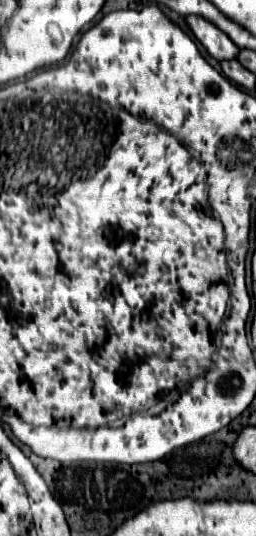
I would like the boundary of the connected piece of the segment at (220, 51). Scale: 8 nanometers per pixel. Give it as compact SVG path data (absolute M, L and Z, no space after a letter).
M187 16L185 20L187 20L189 28L193 30L195 38L205 46L205 50L209 52L211 58L215 58L219 62L237 58L239 48L217 26L209 24L205 18L199 18L199 16Z

